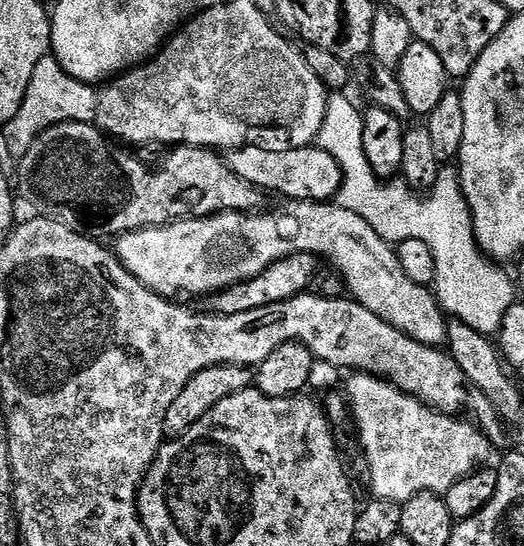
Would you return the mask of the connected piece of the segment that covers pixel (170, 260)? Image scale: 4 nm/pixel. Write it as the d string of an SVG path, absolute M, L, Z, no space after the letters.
M288 200L281 204L267 213L221 212L209 217L179 218L168 225L148 225L145 229L134 229L131 233L122 234L114 242L116 245L113 245L113 252L145 288L168 299L176 298L179 293L207 297L238 282L255 278L261 271L291 254L313 252L326 264L327 261L331 264L328 266L342 277L347 284L347 293L357 303L361 303L361 307L373 311L373 315L385 319L385 323L409 335L409 339L417 339L417 343L439 347L446 342L449 318L439 305L439 298L428 286L413 283L413 279L405 275L392 242L381 239L381 235L377 235L377 231L368 225L349 225L351 214L336 202Z

